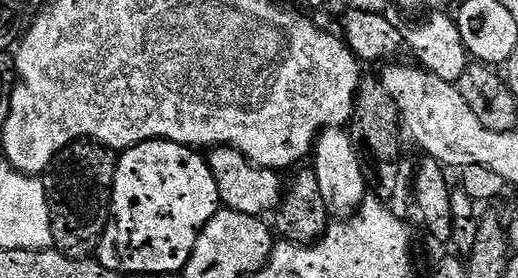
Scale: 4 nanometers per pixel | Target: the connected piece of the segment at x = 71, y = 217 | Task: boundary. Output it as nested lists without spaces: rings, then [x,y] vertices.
[[[72,143],[54,157],[42,178],[50,209],[52,247],[67,259],[89,259],[100,250],[100,239],[112,209],[112,186],[118,155],[113,148],[100,143]]]

